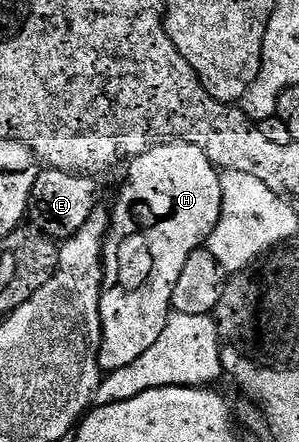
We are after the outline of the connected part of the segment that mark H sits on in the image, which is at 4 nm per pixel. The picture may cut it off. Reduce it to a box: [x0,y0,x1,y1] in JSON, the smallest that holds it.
[98,140,223,372]

